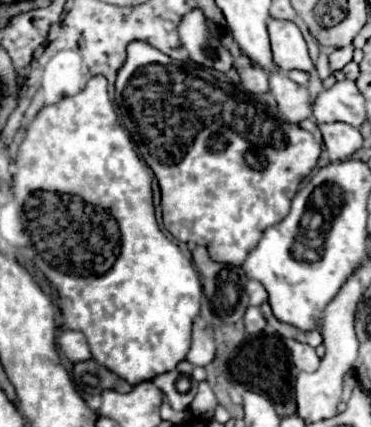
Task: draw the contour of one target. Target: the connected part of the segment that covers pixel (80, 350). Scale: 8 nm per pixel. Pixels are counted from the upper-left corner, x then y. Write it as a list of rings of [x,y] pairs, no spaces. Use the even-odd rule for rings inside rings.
[[[65,330],[61,332],[59,340],[57,340],[61,352],[75,364],[75,362],[87,362],[91,360],[91,350],[87,346],[87,338],[81,332],[73,332],[73,330]]]

